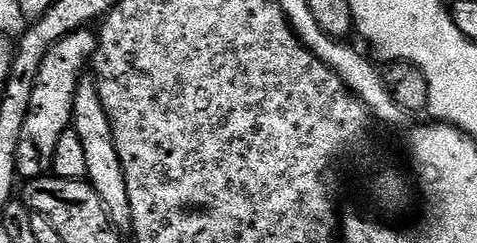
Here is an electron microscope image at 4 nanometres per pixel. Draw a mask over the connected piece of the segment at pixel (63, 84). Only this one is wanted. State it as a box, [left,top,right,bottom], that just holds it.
[16,27,98,178]

